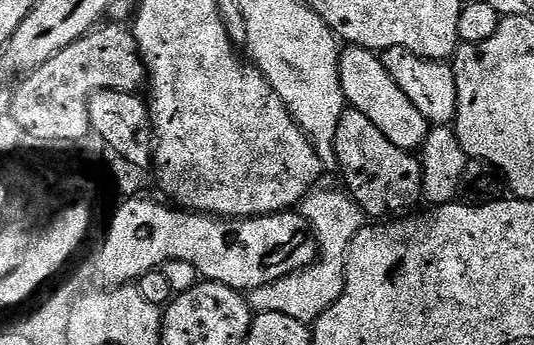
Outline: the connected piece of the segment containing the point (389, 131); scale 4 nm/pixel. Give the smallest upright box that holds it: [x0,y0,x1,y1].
[339,46,432,153]

